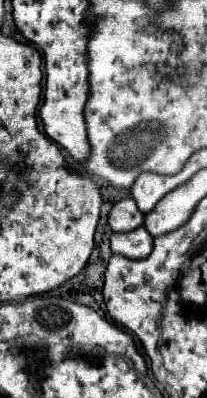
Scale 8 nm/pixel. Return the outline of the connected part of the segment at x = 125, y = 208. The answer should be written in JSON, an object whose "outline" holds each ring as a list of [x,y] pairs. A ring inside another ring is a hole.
{"outline":[[[133,198],[119,200],[109,212],[109,226],[113,232],[131,232],[143,224],[145,214],[139,212]]]}

